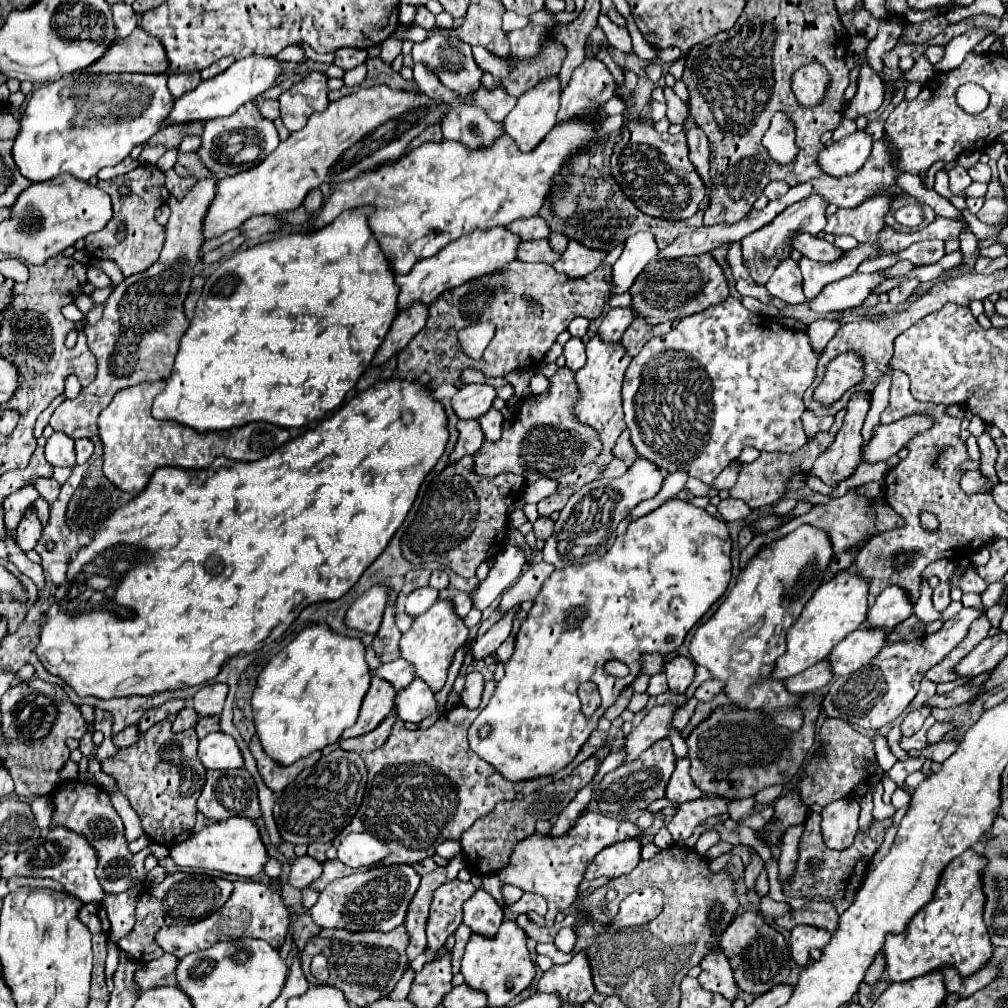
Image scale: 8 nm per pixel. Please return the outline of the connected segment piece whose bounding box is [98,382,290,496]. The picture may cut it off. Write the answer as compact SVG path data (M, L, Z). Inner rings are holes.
M152 382L152 384L138 384L132 388L120 390L108 408L102 410L98 418L98 436L104 446L104 476L120 490L136 496L140 494L152 472L162 466L176 466L184 470L204 470L208 468L216 456L226 456L230 460L238 462L254 462L282 444L290 440L290 432L266 422L246 424L238 430L228 432L210 432L210 434L198 434L190 428L184 428L176 422L160 422L150 414L152 402L156 394L164 390L164 382Z

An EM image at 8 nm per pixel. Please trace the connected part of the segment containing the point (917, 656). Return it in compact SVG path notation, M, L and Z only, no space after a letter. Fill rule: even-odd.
M962 608L952 620L948 620L936 634L926 634L920 640L912 642L896 642L884 646L866 666L862 666L852 676L834 678L830 682L830 690L824 696L822 708L830 718L846 720L848 724L864 730L878 730L886 724L892 724L912 702L912 698L918 694L920 680L924 674L938 664L946 654L960 644L960 640L966 636L972 620L980 616L982 612L974 608Z

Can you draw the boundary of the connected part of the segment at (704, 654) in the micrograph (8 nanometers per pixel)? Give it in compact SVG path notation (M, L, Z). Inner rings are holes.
M800 526L786 538L772 542L748 562L746 570L740 572L736 586L714 616L696 630L688 646L694 664L706 666L714 678L724 680L724 694L738 706L764 708L778 724L792 730L802 724L802 712L794 706L800 696L788 694L784 682L768 680L768 674L772 672L776 658L786 652L784 636L788 628L796 622L814 590L822 584L828 572L828 560L832 560L832 546L828 544L828 536L816 532L816 528ZM760 678L764 678L762 684L758 682Z

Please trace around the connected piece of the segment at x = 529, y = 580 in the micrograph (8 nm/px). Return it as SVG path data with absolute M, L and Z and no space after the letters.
M538 562L538 564L530 564L528 570L518 578L516 584L512 584L508 588L508 592L504 592L504 596L500 598L500 604L496 610L498 612L506 612L508 608L512 608L516 604L521 604L524 600L534 600L536 592L540 592L544 580L554 572L552 564L548 562Z

